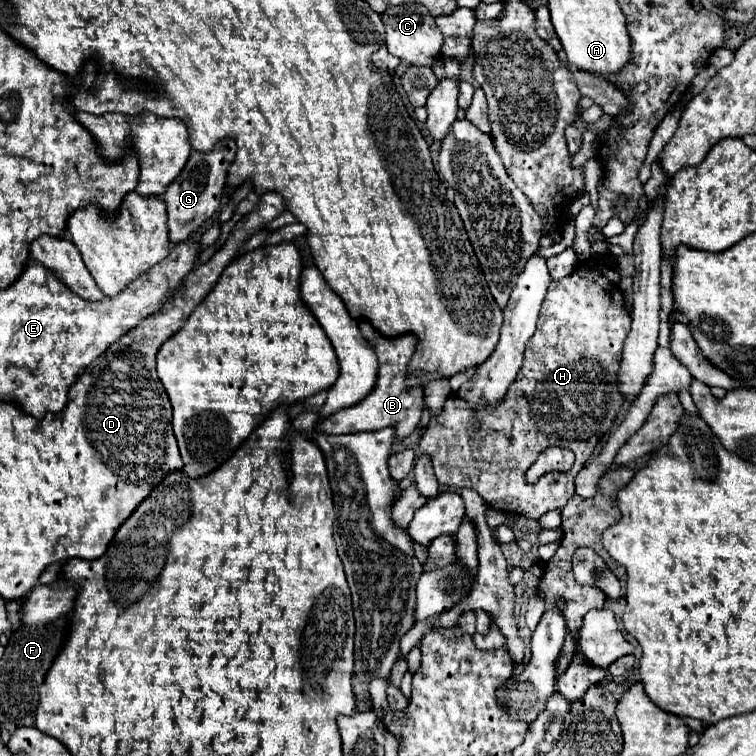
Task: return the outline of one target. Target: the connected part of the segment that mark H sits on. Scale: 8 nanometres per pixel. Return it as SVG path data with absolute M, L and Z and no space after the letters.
M591 262L581 264L563 280L553 280L543 300L537 330L527 342L523 368L519 370L517 380L511 384L505 400L495 408L489 406L473 412L465 400L453 398L447 400L443 412L429 422L419 448L431 456L439 484L453 490L471 488L491 508L505 514L521 514L529 520L537 520L537 512L563 508L567 502L529 502L531 486L527 486L525 472L541 450L549 446L563 446L575 452L577 460L571 472L577 474L579 468L583 468L591 458L599 440L613 428L615 416L623 404L623 396L617 388L617 370L629 326L631 316L625 310L623 294L613 282L603 278L599 268L591 266Z

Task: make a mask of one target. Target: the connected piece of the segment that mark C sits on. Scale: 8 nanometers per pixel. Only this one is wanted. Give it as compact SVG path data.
M401 4L401 6L391 6L383 16L385 24L385 44L389 52L409 64L415 66L433 66L439 56L441 56L441 46L443 46L443 34L439 26L435 24L435 18L429 14L429 10L421 4Z

